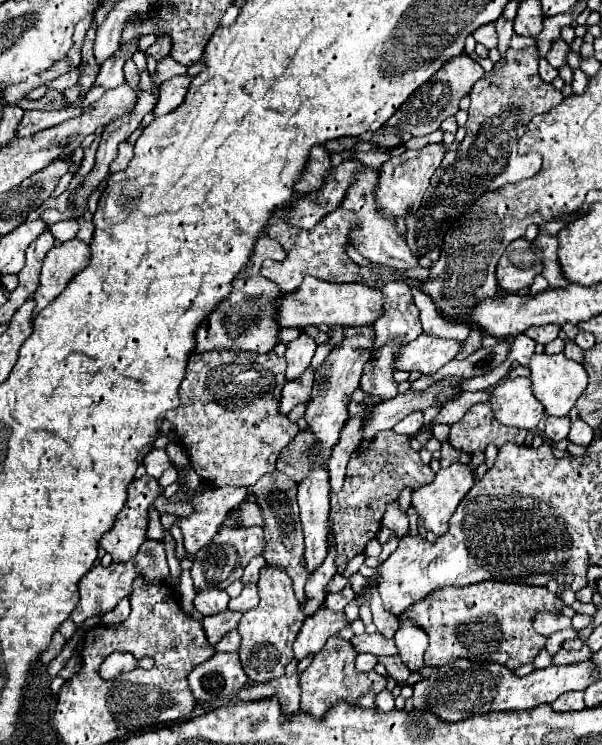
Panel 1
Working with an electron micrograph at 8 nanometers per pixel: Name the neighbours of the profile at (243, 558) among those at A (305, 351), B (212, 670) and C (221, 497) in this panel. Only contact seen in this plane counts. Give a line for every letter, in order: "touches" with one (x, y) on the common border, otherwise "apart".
A: apart
B: apart
C: touches (208, 542)

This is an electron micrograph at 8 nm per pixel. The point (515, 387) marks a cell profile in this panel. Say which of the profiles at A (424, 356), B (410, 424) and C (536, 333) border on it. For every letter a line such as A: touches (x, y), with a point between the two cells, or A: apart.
A: apart
B: apart
C: apart

